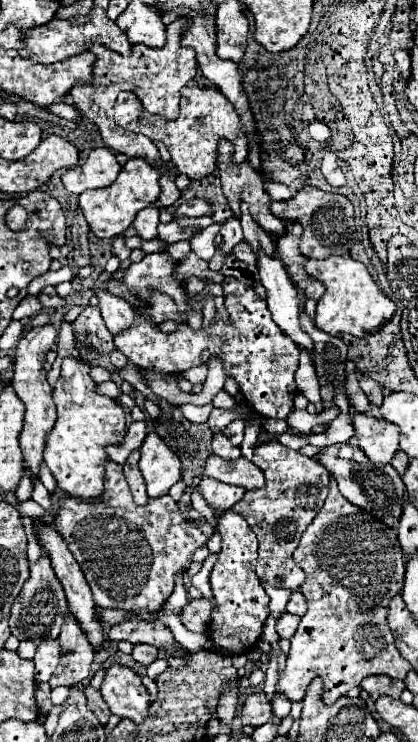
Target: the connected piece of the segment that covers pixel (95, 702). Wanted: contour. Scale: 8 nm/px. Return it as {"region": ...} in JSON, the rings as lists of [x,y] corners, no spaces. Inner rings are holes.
{"region":[[[85,686],[85,696],[87,696],[87,708],[89,708],[89,710],[99,718],[99,722],[105,726],[107,720],[109,720],[109,716],[111,716],[111,712],[109,712],[109,706],[105,704],[101,692],[95,690],[95,688],[91,688],[91,686]]]}

